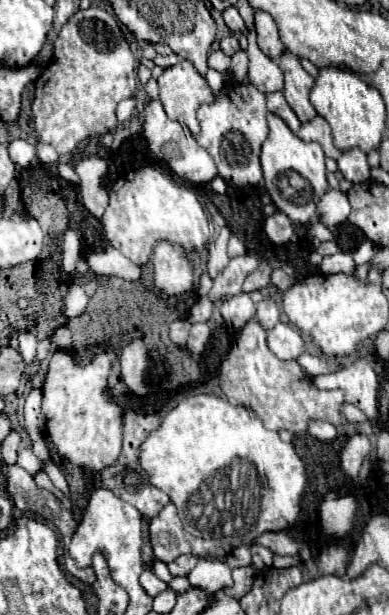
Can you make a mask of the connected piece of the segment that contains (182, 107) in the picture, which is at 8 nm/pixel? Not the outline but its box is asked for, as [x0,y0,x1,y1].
[157,62,213,136]

